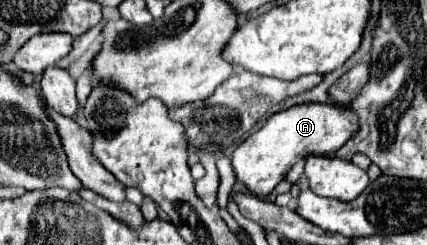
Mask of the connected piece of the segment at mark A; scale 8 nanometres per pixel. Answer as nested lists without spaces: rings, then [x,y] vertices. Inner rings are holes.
[[[307,103],[275,113],[257,133],[253,133],[235,149],[233,153],[235,181],[243,183],[251,193],[263,199],[271,195],[275,185],[299,159],[307,157],[309,153],[333,155],[337,147],[341,147],[349,139],[349,133],[353,133],[353,129],[357,129],[357,117],[353,117],[353,113],[345,109],[345,105]]]

